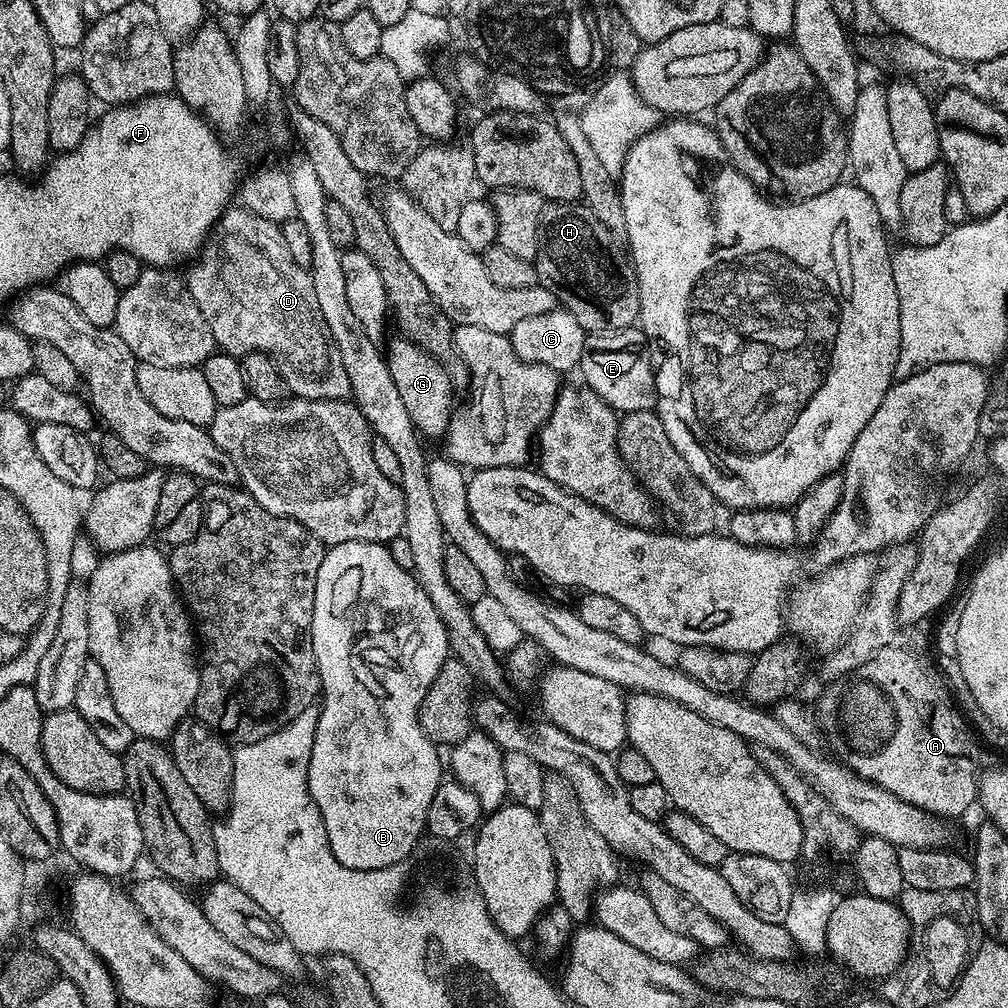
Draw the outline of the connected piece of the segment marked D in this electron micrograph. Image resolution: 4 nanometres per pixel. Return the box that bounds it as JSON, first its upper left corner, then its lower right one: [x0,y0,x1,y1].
[186,206,345,400]

